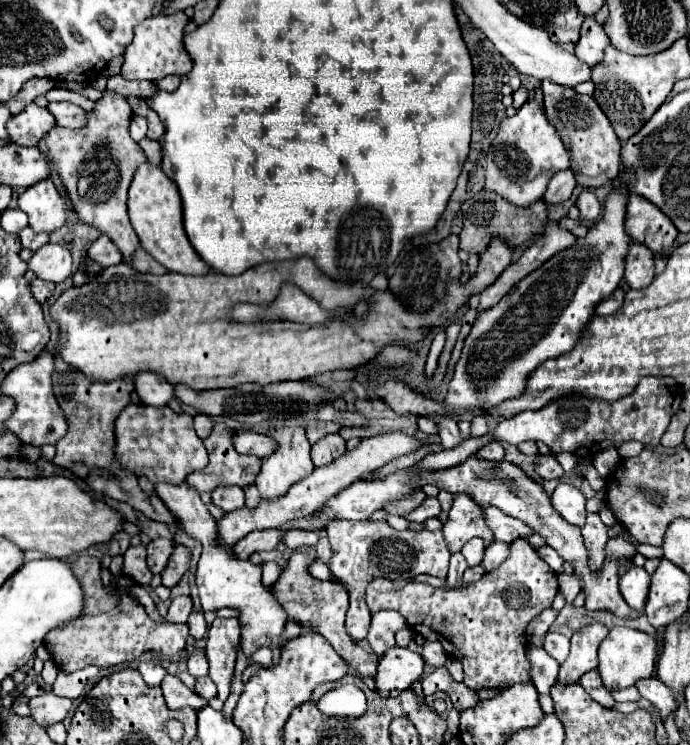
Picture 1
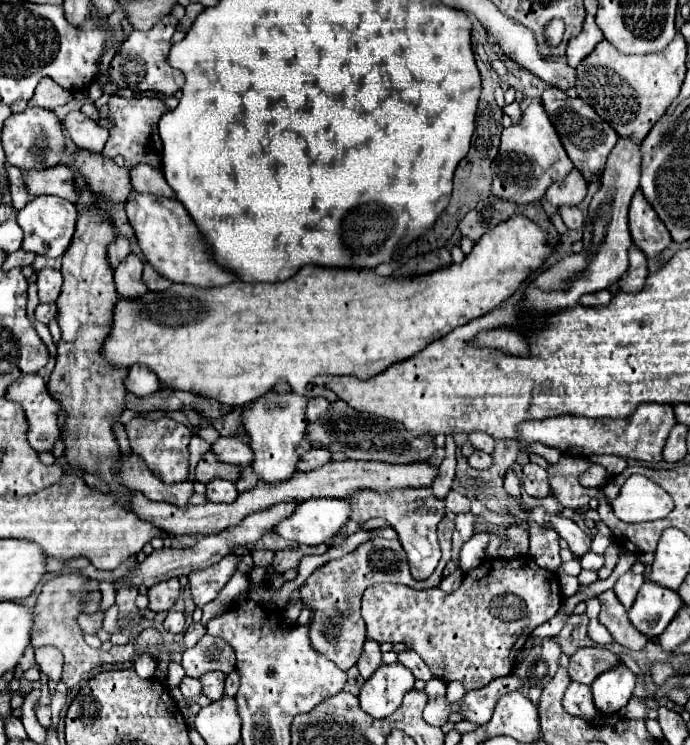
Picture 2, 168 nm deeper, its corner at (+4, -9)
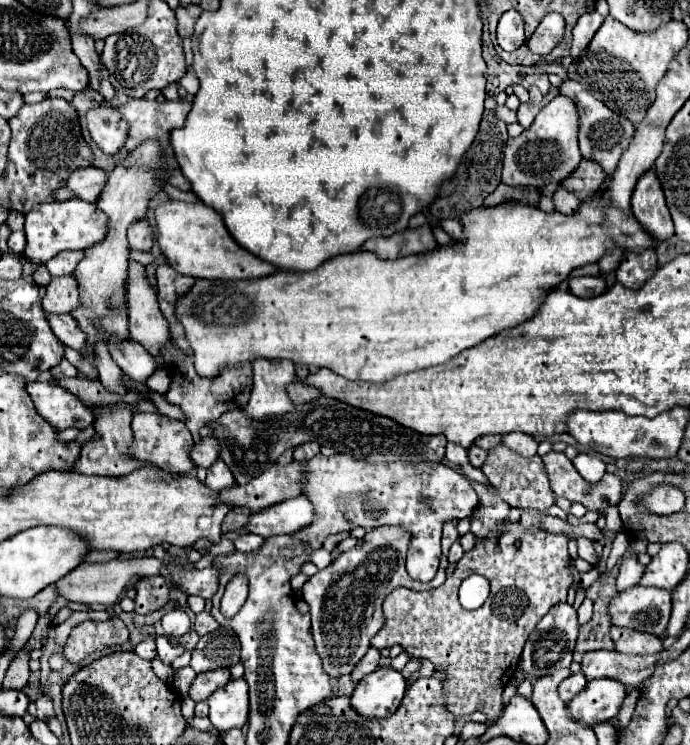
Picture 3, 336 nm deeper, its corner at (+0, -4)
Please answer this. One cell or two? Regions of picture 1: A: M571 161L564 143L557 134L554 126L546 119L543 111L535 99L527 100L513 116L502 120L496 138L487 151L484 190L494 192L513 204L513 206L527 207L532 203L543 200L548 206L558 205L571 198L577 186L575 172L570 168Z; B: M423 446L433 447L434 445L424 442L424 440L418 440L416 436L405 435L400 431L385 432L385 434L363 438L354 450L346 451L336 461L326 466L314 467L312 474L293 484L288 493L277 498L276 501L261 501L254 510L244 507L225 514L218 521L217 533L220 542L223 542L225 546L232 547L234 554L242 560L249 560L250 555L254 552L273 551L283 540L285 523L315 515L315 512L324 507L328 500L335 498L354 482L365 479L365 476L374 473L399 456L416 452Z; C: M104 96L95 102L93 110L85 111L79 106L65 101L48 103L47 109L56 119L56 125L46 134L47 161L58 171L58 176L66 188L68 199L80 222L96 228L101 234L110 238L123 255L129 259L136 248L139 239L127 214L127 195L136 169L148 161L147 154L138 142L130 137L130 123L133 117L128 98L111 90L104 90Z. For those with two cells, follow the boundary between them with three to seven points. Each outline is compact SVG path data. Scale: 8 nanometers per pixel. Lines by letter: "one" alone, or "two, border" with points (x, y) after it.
A: two, border (569, 168), (561, 169), (547, 182), (542, 198)
B: two, border (283, 528), (268, 527), (249, 531), (233, 547)
C: two, border (85, 111), (84, 123), (78, 128), (56, 125)

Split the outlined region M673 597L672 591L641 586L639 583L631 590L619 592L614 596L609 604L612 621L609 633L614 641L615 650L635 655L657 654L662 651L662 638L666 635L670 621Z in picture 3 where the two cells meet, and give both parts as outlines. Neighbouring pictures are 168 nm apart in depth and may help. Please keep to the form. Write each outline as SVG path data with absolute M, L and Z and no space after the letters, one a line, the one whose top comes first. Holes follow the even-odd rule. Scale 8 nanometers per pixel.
M638 583L612 598L609 604L611 623L663 638L670 621L673 597L672 591Z
M612 625L610 637L614 641L615 650L626 654L647 655L662 651L663 639L655 634L639 632L632 628Z

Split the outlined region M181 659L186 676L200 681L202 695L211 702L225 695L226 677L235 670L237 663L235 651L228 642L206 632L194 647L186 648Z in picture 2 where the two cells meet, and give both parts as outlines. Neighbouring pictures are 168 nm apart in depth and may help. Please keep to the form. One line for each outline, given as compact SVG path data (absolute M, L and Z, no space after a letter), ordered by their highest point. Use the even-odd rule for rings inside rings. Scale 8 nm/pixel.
M208 632L194 647L186 648L181 659L186 676L198 680L211 671L224 672L228 676L235 670L237 663L233 647L220 636L210 635Z
M211 671L200 677L202 695L205 695L211 702L218 701L225 695L225 680L227 675L220 671Z

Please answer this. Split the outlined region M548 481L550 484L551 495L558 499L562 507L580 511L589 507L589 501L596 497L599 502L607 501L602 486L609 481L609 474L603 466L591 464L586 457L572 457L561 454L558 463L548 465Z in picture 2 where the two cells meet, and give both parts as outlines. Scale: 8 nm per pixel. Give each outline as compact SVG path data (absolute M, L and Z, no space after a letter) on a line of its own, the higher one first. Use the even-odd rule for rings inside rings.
M561 454L558 463L548 465L548 481L551 495L562 507L580 511L589 507L589 501L596 497L599 502L607 501L602 488L587 488L580 485L578 477L590 467L586 457L572 457Z
M590 464L590 467L578 477L578 482L587 488L602 488L609 478L608 471L603 466Z

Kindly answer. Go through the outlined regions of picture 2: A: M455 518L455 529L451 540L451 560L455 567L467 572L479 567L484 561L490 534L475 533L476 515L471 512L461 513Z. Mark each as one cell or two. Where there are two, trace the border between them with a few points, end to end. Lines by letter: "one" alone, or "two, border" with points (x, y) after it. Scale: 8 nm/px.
A: two, border (476, 533), (459, 550), (459, 563), (461, 567)

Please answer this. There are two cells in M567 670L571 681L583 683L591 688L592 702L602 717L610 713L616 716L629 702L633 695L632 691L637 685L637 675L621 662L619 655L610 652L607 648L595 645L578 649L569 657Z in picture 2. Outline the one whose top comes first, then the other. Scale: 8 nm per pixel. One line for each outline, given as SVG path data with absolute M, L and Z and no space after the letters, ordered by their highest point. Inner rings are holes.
M584 647L569 657L569 679L591 686L595 679L619 665L621 658L604 647Z
M626 664L619 665L605 671L591 683L592 702L600 716L617 715L626 706L636 687L637 675Z

